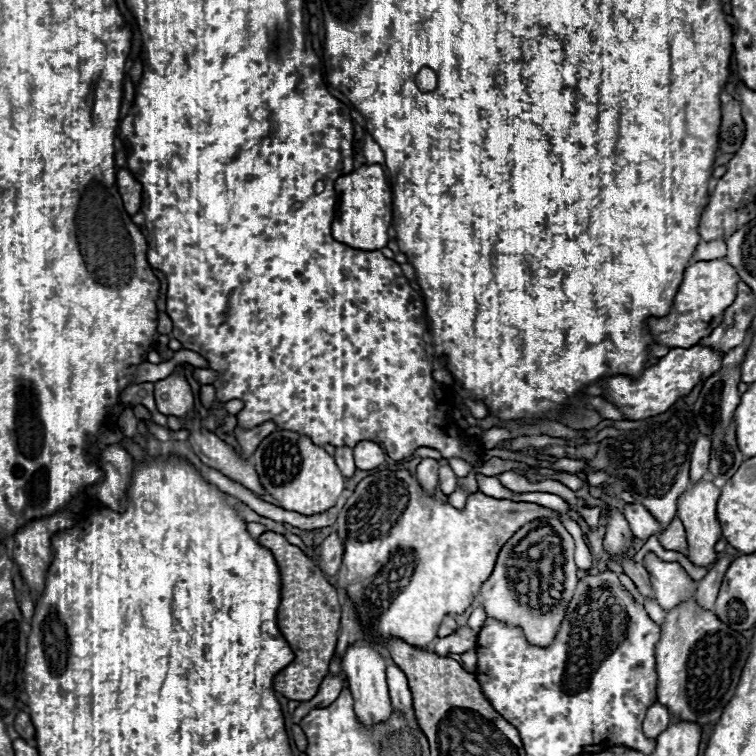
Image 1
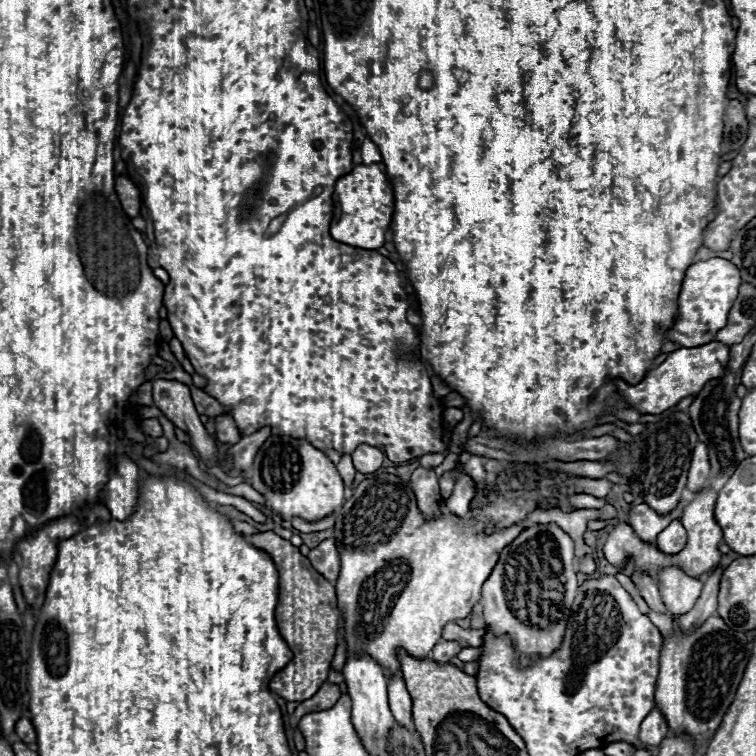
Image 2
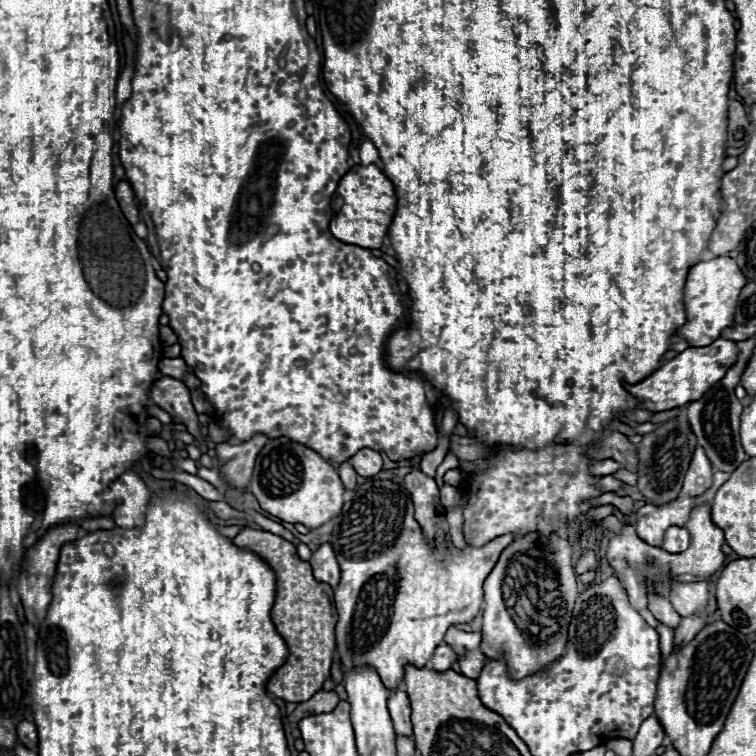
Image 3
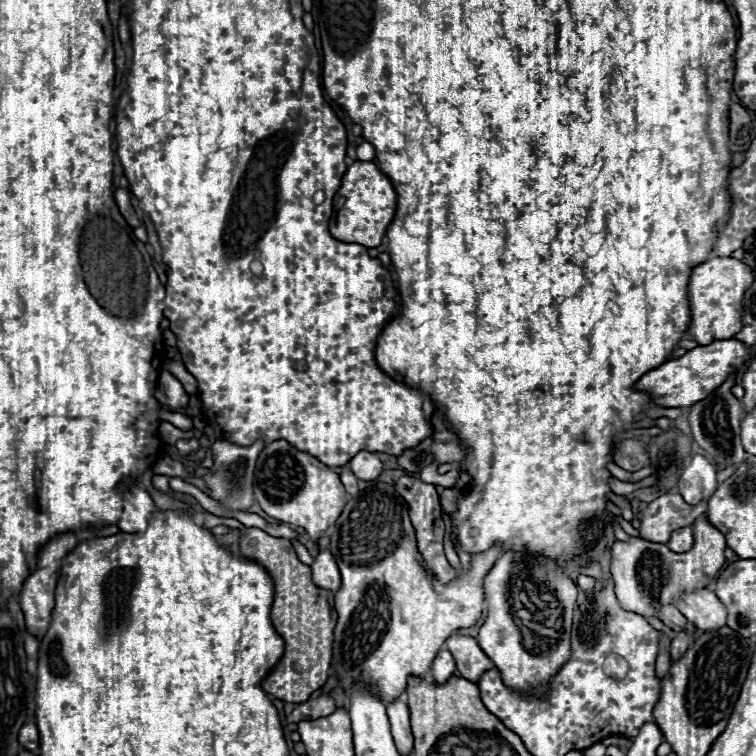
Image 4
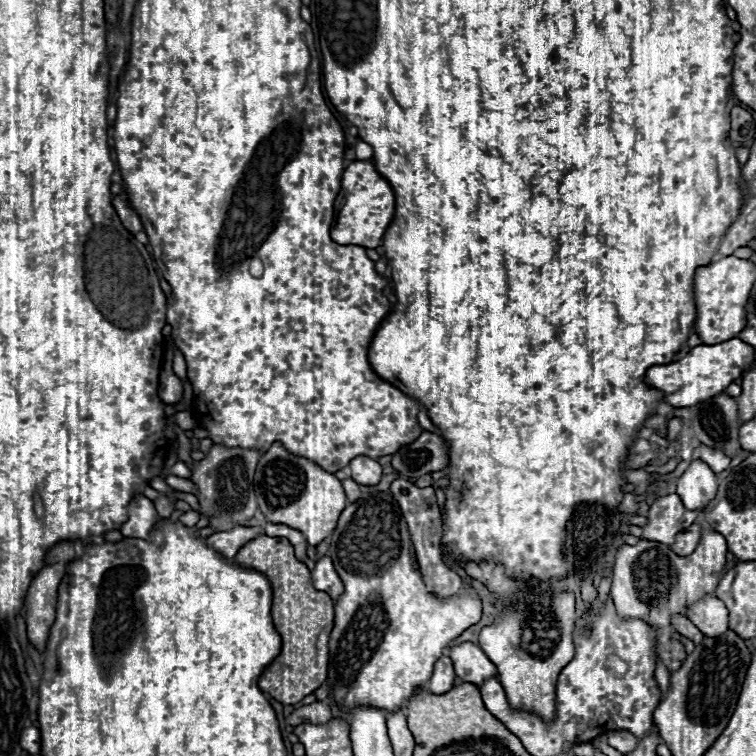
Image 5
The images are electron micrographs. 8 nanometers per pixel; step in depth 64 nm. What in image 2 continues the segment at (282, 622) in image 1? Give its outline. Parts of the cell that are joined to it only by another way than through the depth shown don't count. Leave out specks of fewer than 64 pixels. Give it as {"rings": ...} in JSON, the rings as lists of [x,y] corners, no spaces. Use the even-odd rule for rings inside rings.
{"rings":[[[260,532],[254,536],[246,536],[246,540],[252,542],[256,548],[268,552],[280,572],[276,624],[278,624],[280,634],[288,642],[290,650],[294,652],[292,662],[288,662],[284,670],[274,674],[270,682],[270,690],[292,702],[308,700],[326,682],[330,660],[336,650],[338,620],[340,620],[340,610],[336,604],[336,590],[326,578],[322,578],[322,574],[314,570],[310,560],[302,556],[296,546],[292,546],[288,540],[280,538],[278,534]]]}

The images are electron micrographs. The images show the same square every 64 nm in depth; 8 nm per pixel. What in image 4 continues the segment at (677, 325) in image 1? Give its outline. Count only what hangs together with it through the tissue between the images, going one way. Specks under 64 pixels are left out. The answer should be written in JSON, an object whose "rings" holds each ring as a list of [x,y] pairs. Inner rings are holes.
{"rings":[[[712,258],[702,264],[698,264],[688,282],[688,300],[690,300],[690,326],[688,336],[698,342],[698,346],[708,346],[714,340],[728,340],[732,338],[740,328],[740,308],[742,308],[742,296],[754,282],[754,276],[746,266],[742,266],[736,258]]]}

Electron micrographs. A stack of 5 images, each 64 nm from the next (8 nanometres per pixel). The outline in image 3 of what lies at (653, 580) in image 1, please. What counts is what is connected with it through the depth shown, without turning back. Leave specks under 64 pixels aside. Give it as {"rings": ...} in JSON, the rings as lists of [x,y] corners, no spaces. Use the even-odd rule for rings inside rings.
{"rings":[[[670,582],[668,600],[680,616],[690,616],[706,606],[708,582]]]}

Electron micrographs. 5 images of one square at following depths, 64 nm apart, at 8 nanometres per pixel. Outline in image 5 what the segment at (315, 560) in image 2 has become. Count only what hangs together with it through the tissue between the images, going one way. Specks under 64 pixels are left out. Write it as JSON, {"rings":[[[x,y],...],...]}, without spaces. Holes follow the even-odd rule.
{"rings":[[[322,556],[314,570],[312,570],[312,582],[316,586],[316,590],[322,590],[322,592],[328,592],[332,596],[332,600],[338,600],[338,596],[342,594],[344,586],[342,586],[342,580],[338,578],[336,570],[334,570],[334,564],[328,556]]]}

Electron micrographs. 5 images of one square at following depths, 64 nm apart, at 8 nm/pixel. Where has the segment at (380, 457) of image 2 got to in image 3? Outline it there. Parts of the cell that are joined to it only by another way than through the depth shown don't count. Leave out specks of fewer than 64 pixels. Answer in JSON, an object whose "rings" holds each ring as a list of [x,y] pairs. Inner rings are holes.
{"rings":[[[362,448],[358,450],[352,458],[350,458],[350,464],[354,466],[354,470],[364,476],[364,478],[370,478],[374,474],[378,474],[382,470],[382,456],[378,450],[372,450],[372,448]]]}

